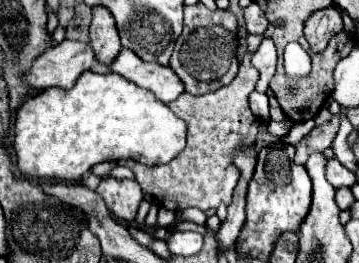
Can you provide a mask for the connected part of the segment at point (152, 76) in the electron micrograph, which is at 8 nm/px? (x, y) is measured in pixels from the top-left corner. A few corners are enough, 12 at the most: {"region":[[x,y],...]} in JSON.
{"region":[[122,48],[108,68],[164,104],[184,92],[170,68]]}

